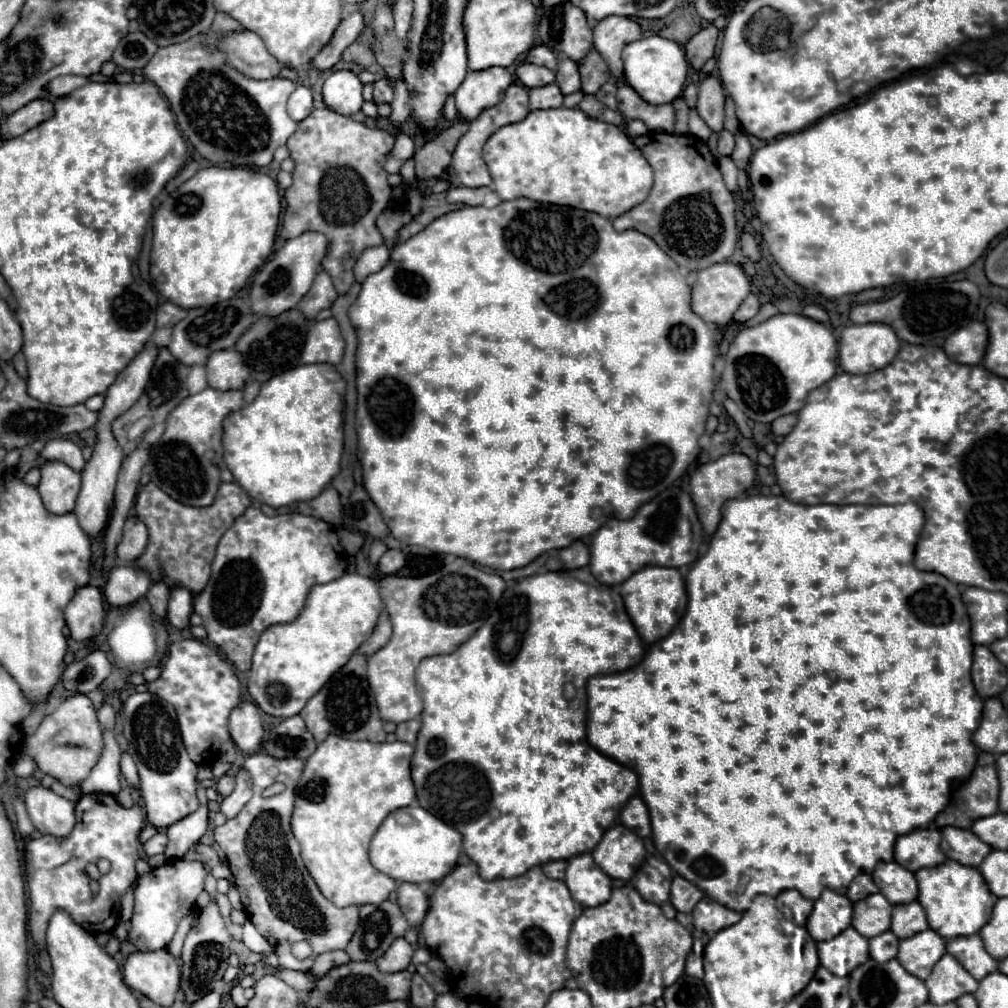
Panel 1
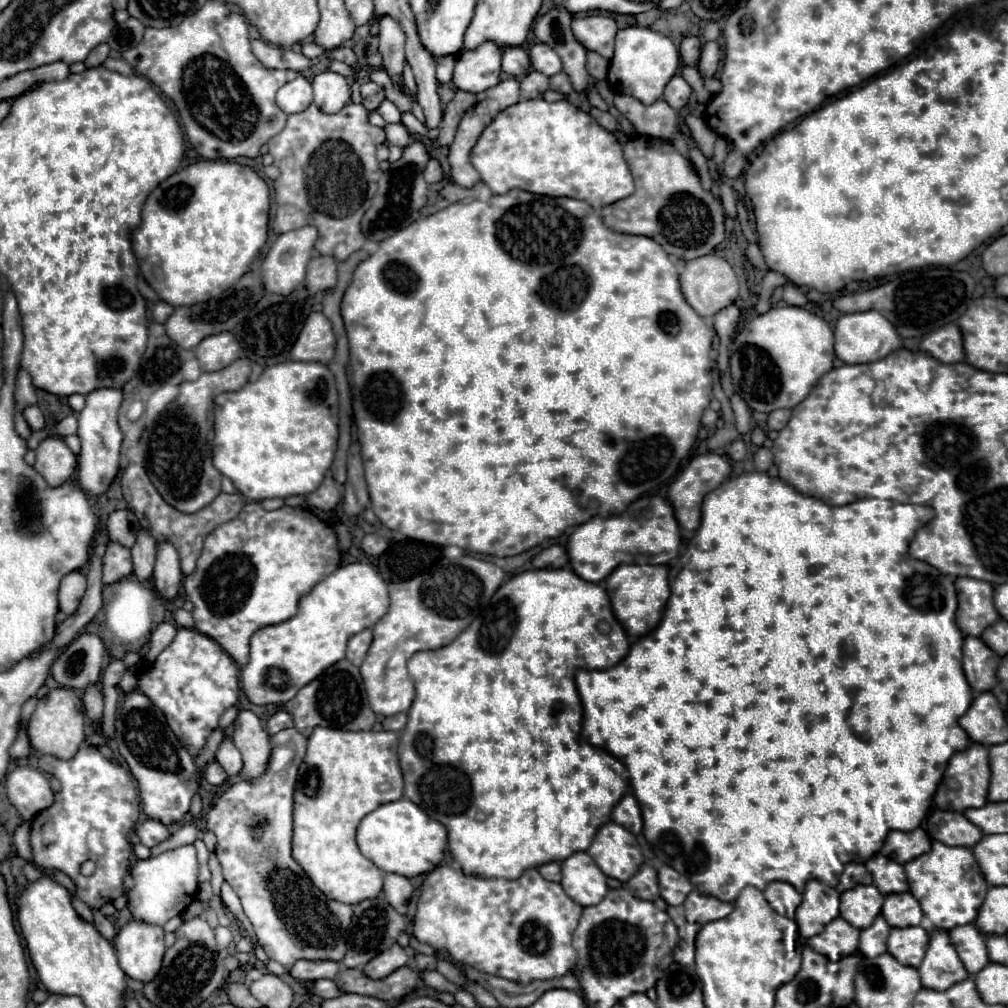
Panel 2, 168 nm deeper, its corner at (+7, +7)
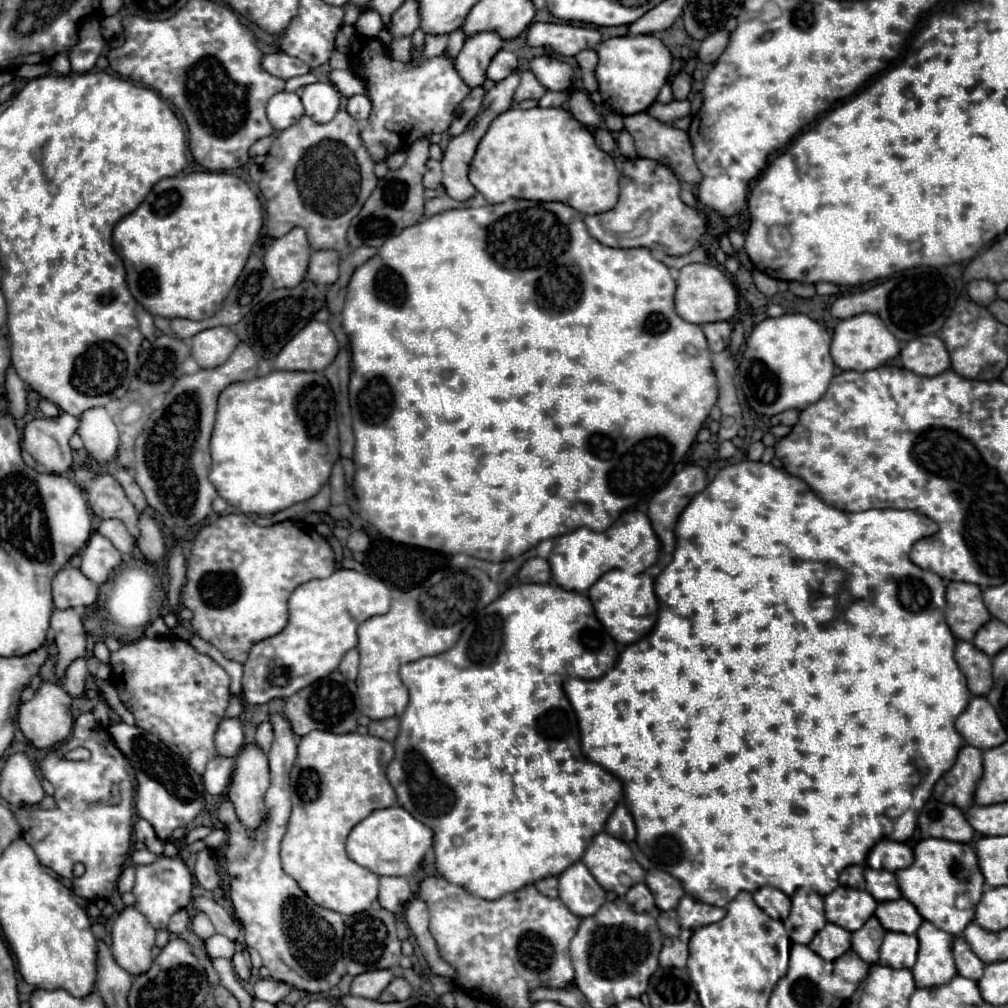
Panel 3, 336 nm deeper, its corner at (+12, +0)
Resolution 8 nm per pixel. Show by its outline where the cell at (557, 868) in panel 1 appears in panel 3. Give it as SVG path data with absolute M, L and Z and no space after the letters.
M545 877L545 879L537 881L535 887L539 889L539 893L543 893L547 897L557 897L557 877Z

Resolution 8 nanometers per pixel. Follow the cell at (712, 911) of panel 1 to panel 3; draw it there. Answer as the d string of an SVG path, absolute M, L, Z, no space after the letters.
M685 895L677 907L677 919L681 929L699 929L711 923L719 923L723 917L725 917L725 909L701 903L689 895Z

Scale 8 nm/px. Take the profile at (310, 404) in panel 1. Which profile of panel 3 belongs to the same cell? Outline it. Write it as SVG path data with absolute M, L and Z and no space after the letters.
M273 371L251 381L231 383L219 395L211 459L209 481L225 501L243 513L277 513L311 499L339 459L335 397L327 377Z

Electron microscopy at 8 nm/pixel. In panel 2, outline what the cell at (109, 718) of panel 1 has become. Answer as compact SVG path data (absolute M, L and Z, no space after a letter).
M80 634L52 664L52 676L54 680L64 688L80 688L84 690L88 684L98 682L100 670L104 664L104 644L96 634Z

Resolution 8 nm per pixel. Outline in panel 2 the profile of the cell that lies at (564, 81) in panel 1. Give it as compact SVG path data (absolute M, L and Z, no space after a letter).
M560 72L560 74L550 78L550 90L560 92L560 94L570 94L572 92L572 84L570 84L568 76L564 72Z

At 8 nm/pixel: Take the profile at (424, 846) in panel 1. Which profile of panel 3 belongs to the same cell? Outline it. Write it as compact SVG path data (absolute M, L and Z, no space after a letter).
M399 805L373 811L369 817L357 823L347 837L347 855L355 863L367 867L375 875L389 875L389 877L407 877L415 873L431 847L433 847L431 829L425 827L421 821L417 821L411 813L407 813Z

